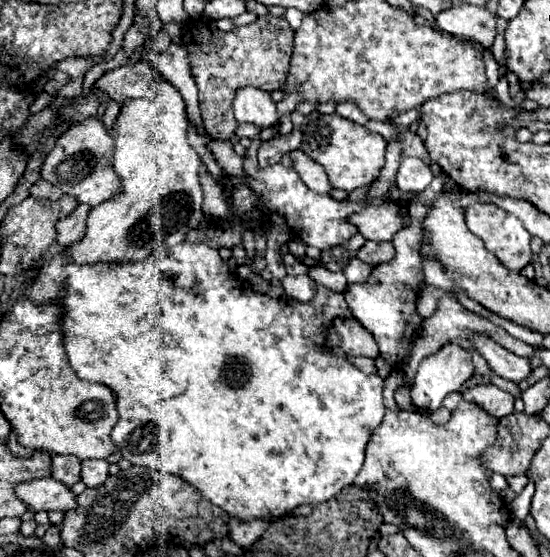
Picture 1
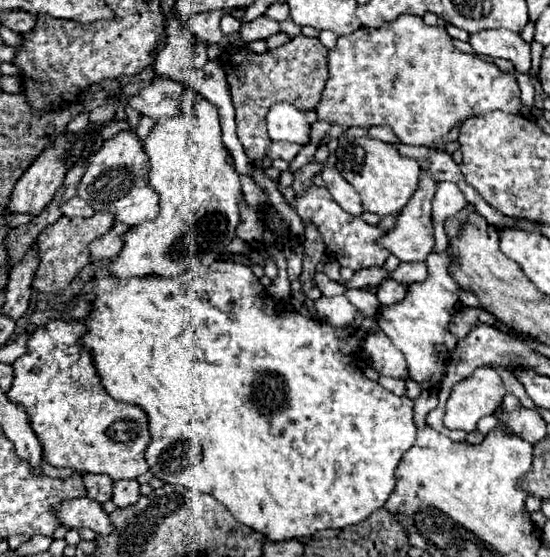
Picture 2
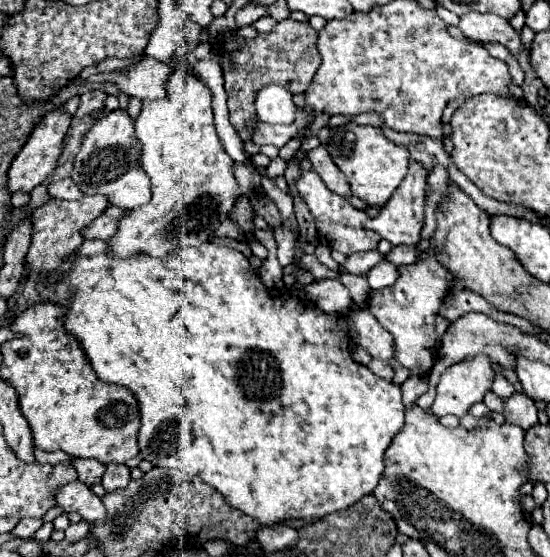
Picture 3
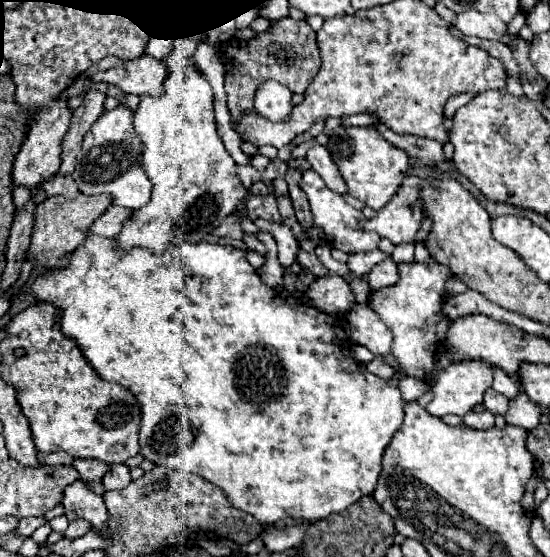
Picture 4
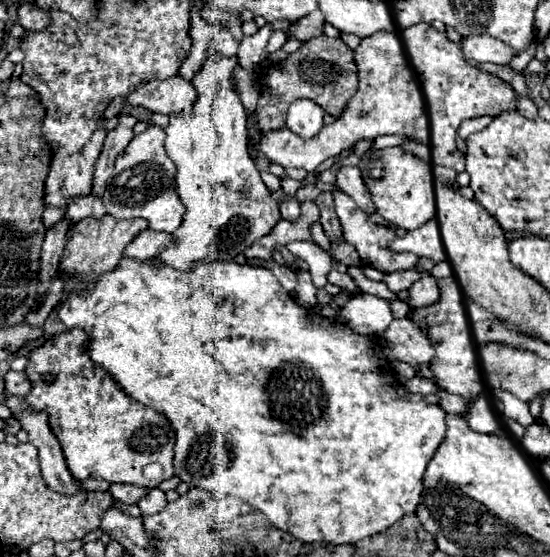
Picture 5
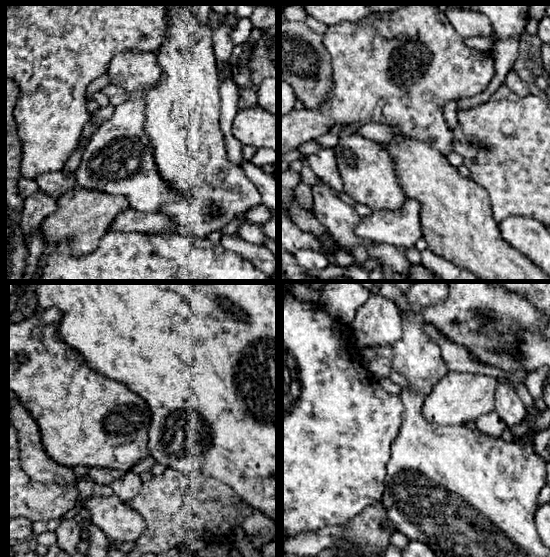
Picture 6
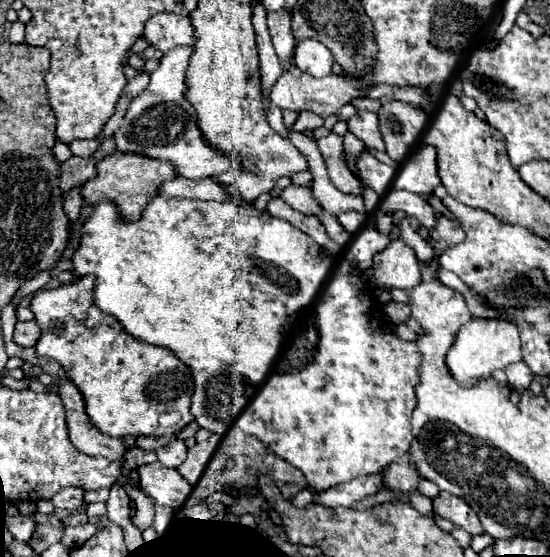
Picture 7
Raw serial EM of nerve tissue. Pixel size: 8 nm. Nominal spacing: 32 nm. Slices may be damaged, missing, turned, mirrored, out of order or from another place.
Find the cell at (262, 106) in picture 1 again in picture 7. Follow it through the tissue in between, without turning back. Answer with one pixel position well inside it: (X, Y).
(312, 57)

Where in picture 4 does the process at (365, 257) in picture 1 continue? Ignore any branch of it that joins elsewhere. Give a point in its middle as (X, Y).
(404, 253)

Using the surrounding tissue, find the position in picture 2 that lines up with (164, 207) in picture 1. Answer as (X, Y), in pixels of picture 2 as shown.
(198, 227)

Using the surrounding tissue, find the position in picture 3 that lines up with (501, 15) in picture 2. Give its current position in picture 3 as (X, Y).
(493, 1)

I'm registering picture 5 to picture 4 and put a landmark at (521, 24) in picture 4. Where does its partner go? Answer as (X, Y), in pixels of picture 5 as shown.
(535, 49)

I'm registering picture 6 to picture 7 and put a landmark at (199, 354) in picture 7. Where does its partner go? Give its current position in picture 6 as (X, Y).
(157, 388)

